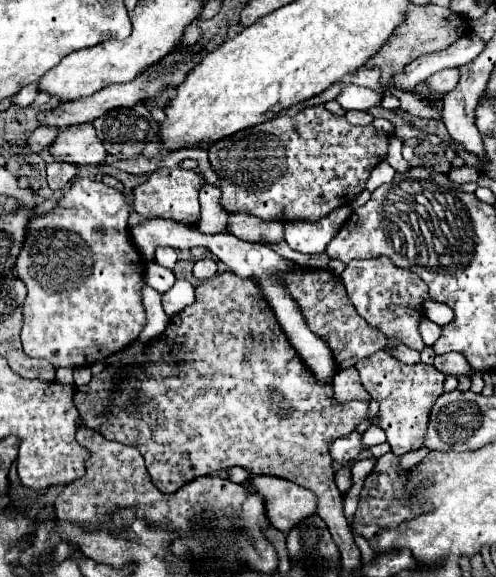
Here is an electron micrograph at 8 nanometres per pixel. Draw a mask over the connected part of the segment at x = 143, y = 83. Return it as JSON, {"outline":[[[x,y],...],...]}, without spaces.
{"outline":[[[176,44],[176,48],[172,52],[168,52],[162,60],[158,60],[156,64],[152,64],[150,68],[146,68],[144,72],[140,72],[132,82],[128,84],[110,84],[110,86],[104,86],[102,90],[94,92],[92,96],[84,96],[84,98],[78,98],[76,102],[64,102],[60,104],[58,108],[46,112],[46,114],[38,114],[38,120],[40,124],[48,124],[48,126],[56,126],[56,128],[70,128],[70,126],[76,126],[76,124],[86,124],[86,122],[92,122],[96,120],[98,116],[106,114],[108,110],[114,110],[114,108],[132,108],[140,102],[146,102],[146,100],[152,100],[156,98],[162,90],[166,88],[178,88],[188,72],[204,58],[208,50],[202,50],[202,52],[190,52],[186,46],[182,44]]]}

